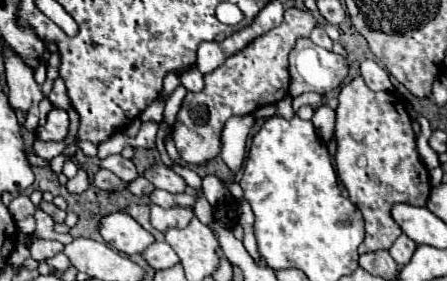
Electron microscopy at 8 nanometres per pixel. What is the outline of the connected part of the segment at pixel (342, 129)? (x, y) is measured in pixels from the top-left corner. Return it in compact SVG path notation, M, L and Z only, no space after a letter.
M361 76L353 78L339 92L339 106L335 110L337 154L335 166L343 186L349 190L351 202L365 218L365 240L359 252L389 250L401 228L393 222L389 210L397 202L425 206L431 184L429 172L419 158L415 134L411 130L411 116L407 106L393 92L373 92Z

